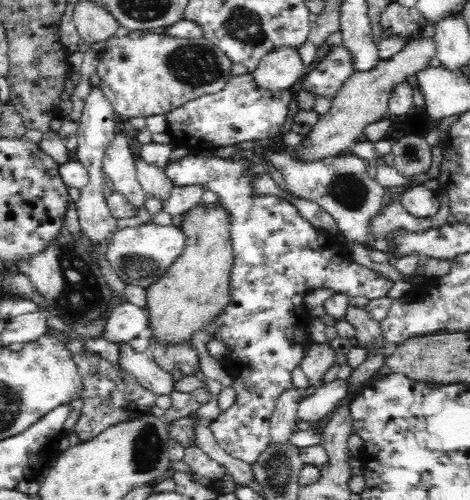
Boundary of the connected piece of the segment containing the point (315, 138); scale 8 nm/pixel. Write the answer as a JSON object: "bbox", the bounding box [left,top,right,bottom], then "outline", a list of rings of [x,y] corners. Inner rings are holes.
{"bbox":[288,33,437,161],"outline":[[[423,33],[411,38],[395,54],[391,60],[379,61],[375,70],[371,72],[355,72],[354,75],[343,82],[339,92],[335,94],[329,111],[319,116],[315,126],[305,134],[305,140],[298,146],[288,148],[295,159],[309,161],[326,159],[327,157],[346,154],[352,144],[363,135],[363,130],[388,116],[388,102],[395,85],[407,81],[408,76],[417,75],[421,70],[430,66],[431,60],[436,58],[437,45],[431,35]]]}

